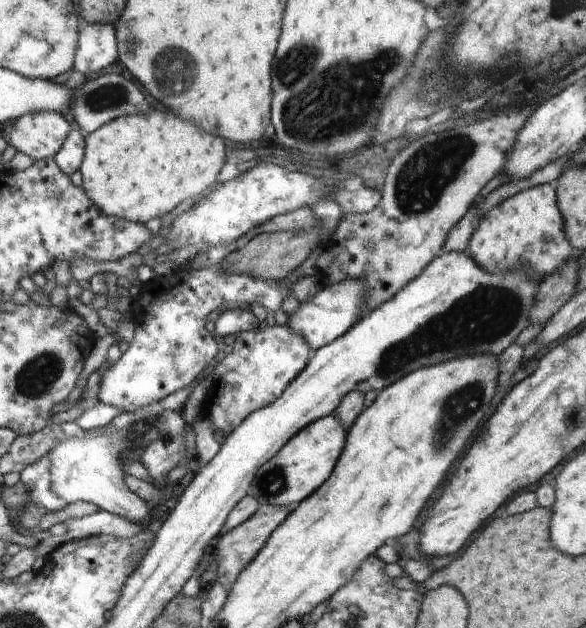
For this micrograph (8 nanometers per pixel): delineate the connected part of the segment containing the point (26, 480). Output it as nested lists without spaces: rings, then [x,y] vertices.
[[[46,455],[22,470],[20,482],[26,486],[27,496],[30,498],[32,506],[39,505],[47,511],[61,510],[68,504],[52,492],[49,471],[50,464]]]

